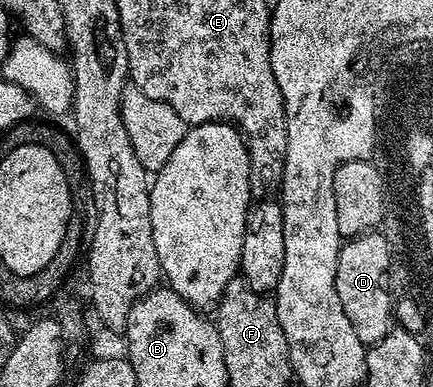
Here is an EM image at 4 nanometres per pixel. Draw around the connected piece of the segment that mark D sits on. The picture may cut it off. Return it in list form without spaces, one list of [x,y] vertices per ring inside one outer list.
[[[372,231],[363,233],[359,237],[344,240],[339,247],[339,258],[337,259],[337,299],[341,299],[341,311],[345,311],[345,319],[353,326],[357,339],[368,347],[377,344],[393,328],[393,306],[387,298],[387,258],[388,242],[382,232]]]

